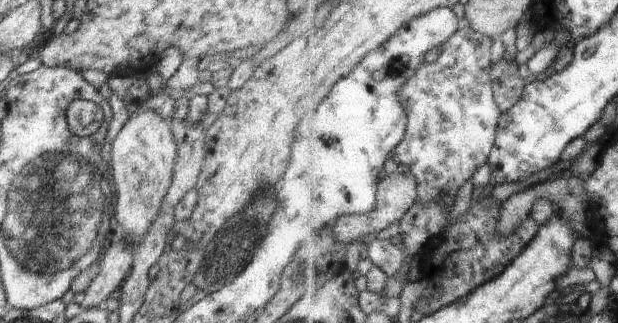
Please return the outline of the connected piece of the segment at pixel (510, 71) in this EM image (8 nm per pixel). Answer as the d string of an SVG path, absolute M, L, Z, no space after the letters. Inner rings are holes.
M508 51L495 63L491 77L493 79L494 93L499 105L505 114L523 99L526 91L526 80L519 73L519 64L514 58L509 58Z

